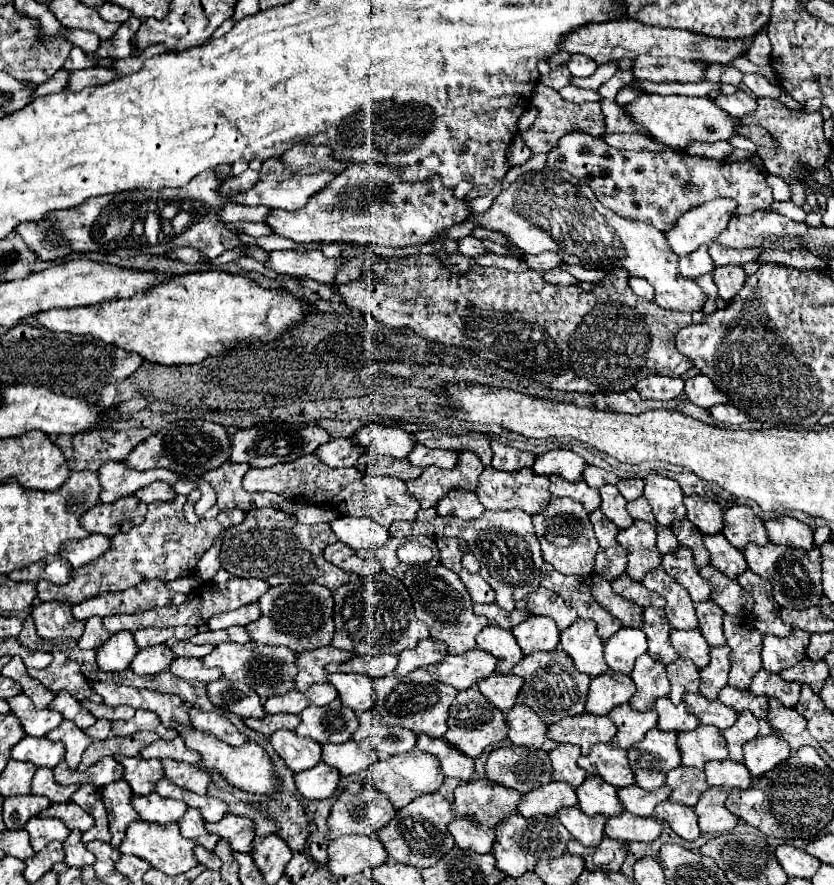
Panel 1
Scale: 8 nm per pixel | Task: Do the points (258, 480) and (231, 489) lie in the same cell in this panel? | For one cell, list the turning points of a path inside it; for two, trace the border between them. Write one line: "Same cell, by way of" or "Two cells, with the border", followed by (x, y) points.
Two cells, with the border (250, 468), (250, 470), (245, 474), (245, 477), (242, 481), (243, 488), (247, 492), (274, 492), (279, 496), (284, 496), (285, 500), (295, 502)

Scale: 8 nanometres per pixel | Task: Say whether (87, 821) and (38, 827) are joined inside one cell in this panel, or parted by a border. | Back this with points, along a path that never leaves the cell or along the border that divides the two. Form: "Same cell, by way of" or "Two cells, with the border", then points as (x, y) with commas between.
Two cells, with the border (38, 816), (43, 818), (58, 818), (59, 820), (62, 820), (65, 823), (65, 826), (67, 826), (69, 830), (72, 831)

